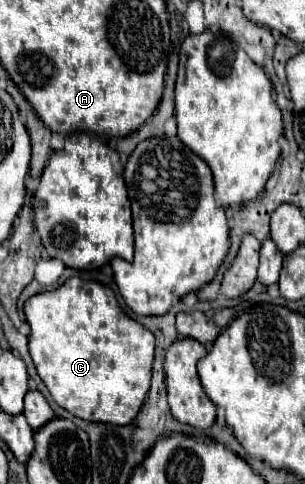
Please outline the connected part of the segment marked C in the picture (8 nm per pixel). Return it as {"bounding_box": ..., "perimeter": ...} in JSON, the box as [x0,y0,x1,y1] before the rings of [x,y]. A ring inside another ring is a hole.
{"bounding_box":[25,278,155,426],"perimeter":[[[69,278],[55,290],[33,294],[25,302],[25,318],[31,326],[29,354],[35,362],[37,374],[61,408],[89,422],[125,426],[135,420],[151,382],[155,336],[141,322],[129,318],[121,310],[109,286],[93,280],[85,282],[81,278]]]}

